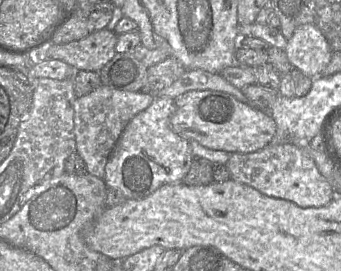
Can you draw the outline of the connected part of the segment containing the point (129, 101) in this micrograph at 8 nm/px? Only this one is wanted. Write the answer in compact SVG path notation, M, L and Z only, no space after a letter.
M104 85L75 99L76 151L84 160L88 173L104 180L105 166L124 128L135 115L148 108L152 101L153 95L115 90Z

